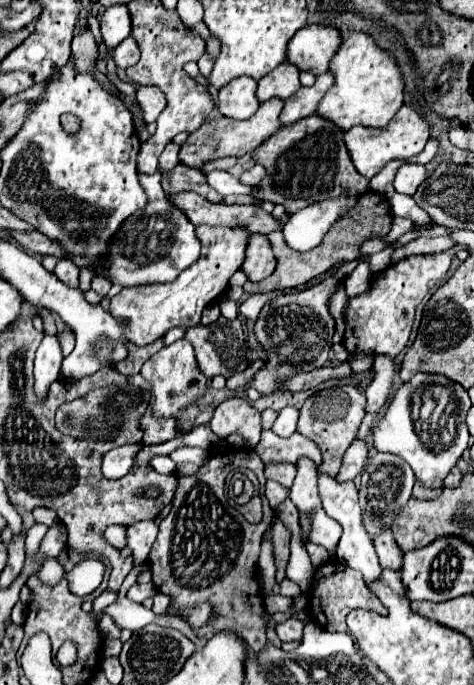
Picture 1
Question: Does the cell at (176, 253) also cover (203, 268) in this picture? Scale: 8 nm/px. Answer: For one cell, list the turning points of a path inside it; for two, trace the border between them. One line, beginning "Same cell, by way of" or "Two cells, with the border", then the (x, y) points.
Two cells, with the border (123, 288), (169, 283), (174, 281), (184, 269), (196, 263), (201, 255), (201, 243), (196, 235), (195, 226)

